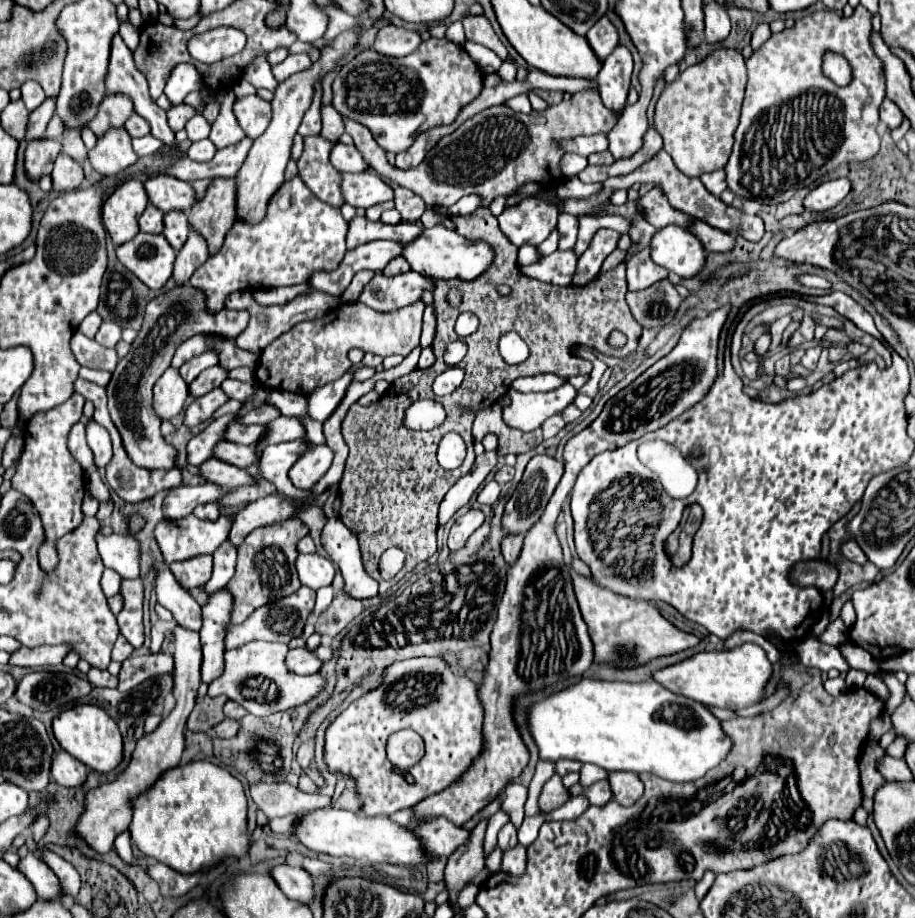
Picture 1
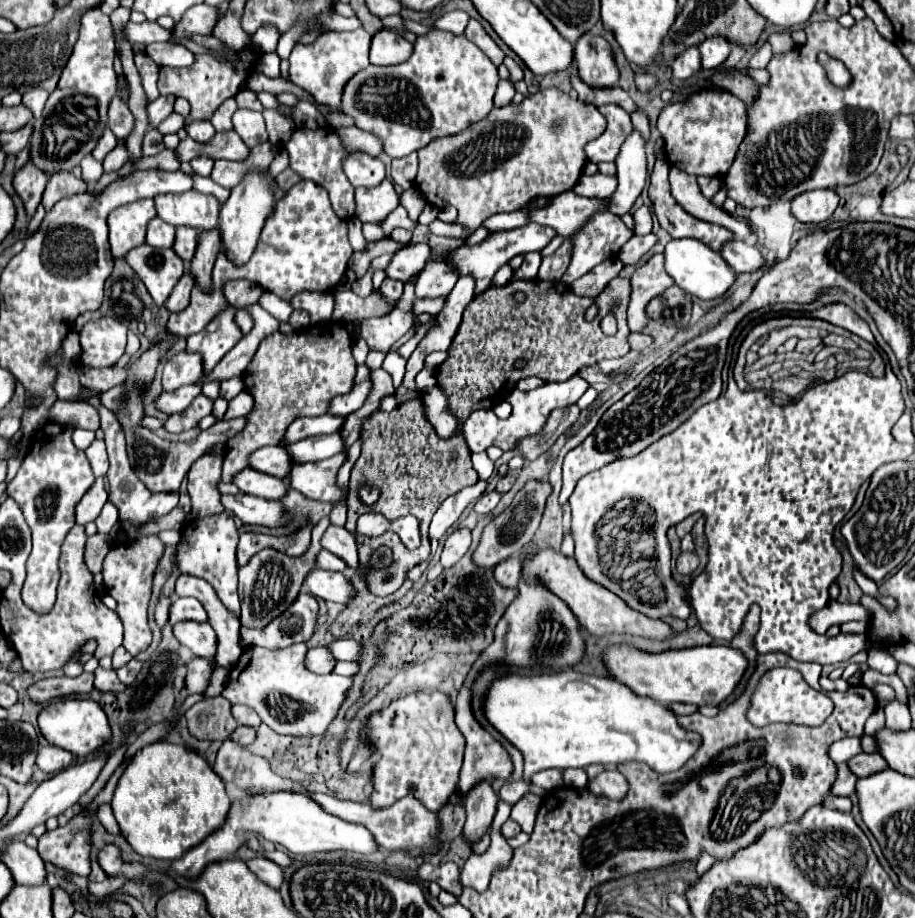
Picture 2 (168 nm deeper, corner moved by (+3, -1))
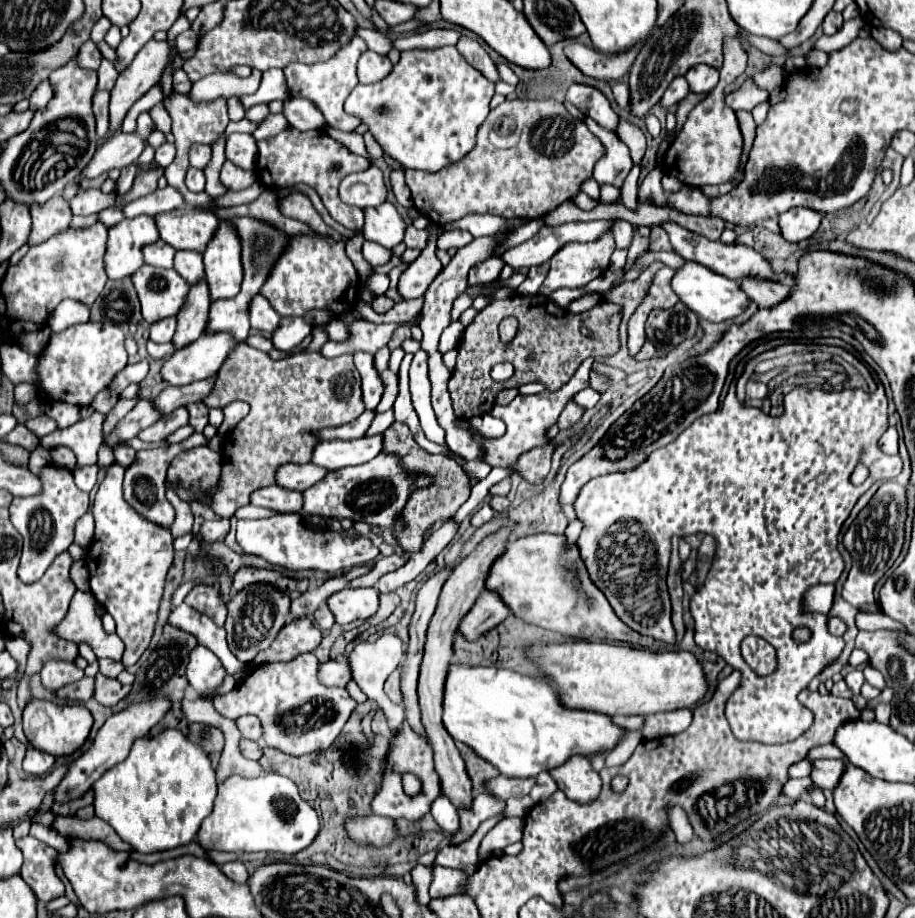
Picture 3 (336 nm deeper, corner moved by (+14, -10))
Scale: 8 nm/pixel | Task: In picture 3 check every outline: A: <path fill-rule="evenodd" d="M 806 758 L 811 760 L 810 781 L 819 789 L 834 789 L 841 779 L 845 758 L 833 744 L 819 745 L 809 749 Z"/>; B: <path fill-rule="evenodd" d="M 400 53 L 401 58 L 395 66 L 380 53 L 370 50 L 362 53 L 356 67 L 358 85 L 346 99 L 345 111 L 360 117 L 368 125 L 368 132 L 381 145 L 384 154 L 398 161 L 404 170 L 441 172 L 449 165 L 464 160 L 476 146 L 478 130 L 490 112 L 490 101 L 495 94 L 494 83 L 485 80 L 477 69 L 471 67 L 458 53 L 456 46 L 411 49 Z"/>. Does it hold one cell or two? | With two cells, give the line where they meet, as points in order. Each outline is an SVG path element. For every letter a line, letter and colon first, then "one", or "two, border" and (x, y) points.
A: two, border (844, 760), (838, 758), (819, 758), (812, 762)
B: two, border (394, 66), (383, 78), (375, 82), (358, 84)

